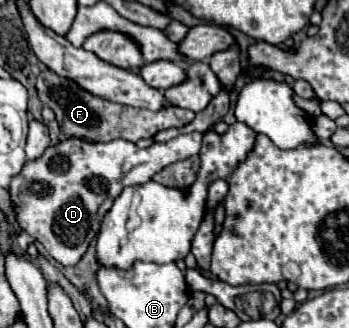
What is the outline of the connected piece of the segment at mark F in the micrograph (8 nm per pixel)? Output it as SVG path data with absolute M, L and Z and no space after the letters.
M42 70L36 80L36 90L38 98L44 106L48 106L58 120L60 134L62 138L80 138L86 142L110 142L114 138L124 138L130 142L138 142L140 138L152 138L156 132L164 128L180 128L186 126L192 118L194 112L182 110L178 106L170 106L166 110L146 110L146 108L134 108L134 106L124 106L118 102L110 102L106 98L94 96L80 88L76 82L58 76L52 70Z

